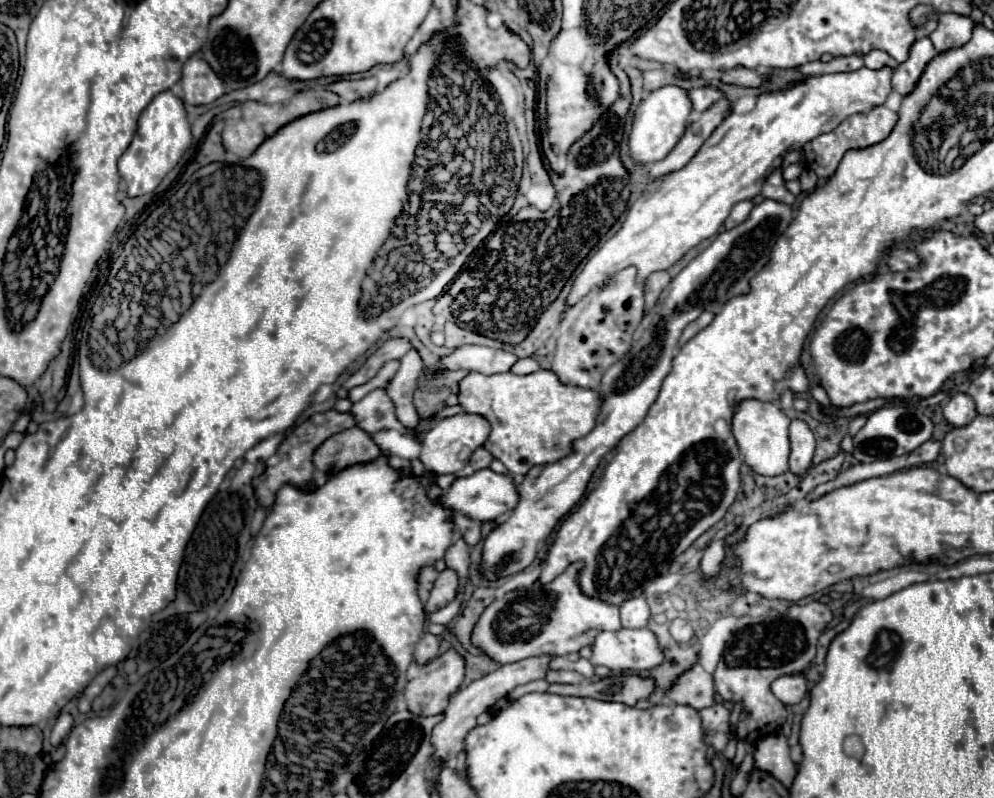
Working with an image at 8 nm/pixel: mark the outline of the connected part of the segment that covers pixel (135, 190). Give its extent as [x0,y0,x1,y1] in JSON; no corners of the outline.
[119,91,191,197]

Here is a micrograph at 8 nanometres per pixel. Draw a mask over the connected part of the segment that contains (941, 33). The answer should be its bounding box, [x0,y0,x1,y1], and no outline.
[931,13,973,53]

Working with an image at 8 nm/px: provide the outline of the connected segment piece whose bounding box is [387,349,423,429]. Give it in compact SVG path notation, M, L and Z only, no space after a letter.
M411 349L403 359L397 375L391 379L387 385L387 395L391 397L395 405L395 415L397 419L407 427L407 429L417 429L419 427L419 413L413 405L413 393L417 387L417 377L423 369L423 363L417 355L415 349Z

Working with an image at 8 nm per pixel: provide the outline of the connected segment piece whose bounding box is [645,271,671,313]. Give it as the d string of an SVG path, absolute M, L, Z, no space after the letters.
M657 271L651 273L645 285L645 313L651 311L651 305L655 305L655 301L659 299L659 293L669 285L671 275L667 271Z

